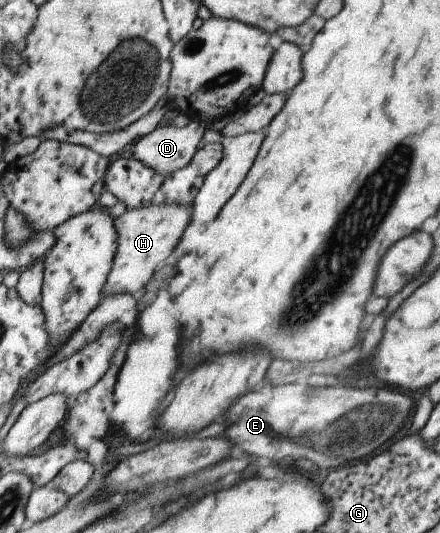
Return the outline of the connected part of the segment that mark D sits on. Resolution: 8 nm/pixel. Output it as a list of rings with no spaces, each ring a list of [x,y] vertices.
[[[191,121],[182,128],[160,126],[131,145],[130,150],[133,155],[130,159],[138,160],[147,168],[152,168],[162,176],[173,175],[178,170],[190,165],[196,152],[200,149],[200,143],[204,139],[204,133],[206,133],[207,128],[208,126],[202,125],[202,122],[198,121]]]

